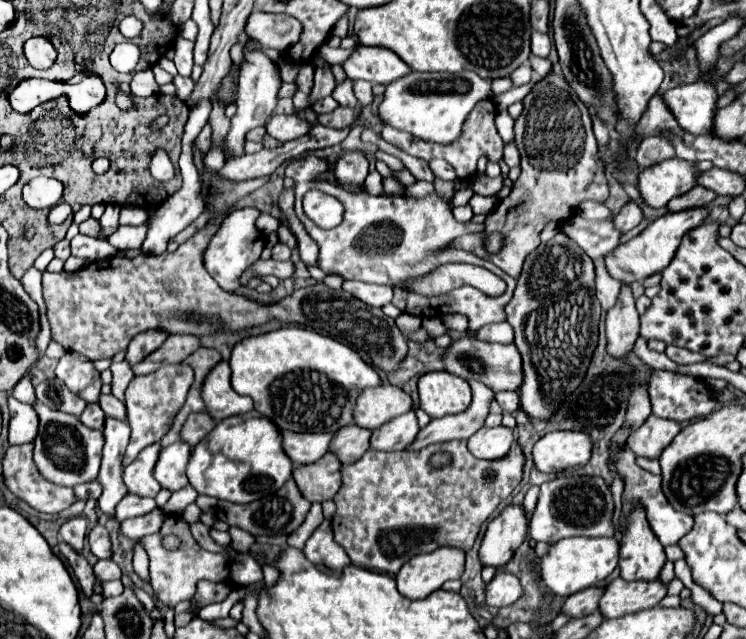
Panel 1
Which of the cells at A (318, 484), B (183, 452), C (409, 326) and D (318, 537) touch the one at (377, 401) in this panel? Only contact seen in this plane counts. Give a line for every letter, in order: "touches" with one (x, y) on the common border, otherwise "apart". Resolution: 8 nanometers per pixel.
A: apart
B: apart
C: apart
D: apart

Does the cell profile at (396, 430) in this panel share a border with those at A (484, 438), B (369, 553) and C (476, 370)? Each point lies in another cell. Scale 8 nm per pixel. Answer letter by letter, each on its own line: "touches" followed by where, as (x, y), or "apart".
A: apart
B: touches (386, 451)
C: apart

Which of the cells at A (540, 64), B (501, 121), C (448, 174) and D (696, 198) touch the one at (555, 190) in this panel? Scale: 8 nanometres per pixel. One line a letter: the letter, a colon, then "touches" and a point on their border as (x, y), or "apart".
A: touches (547, 74)
B: touches (513, 131)
C: apart
D: apart

